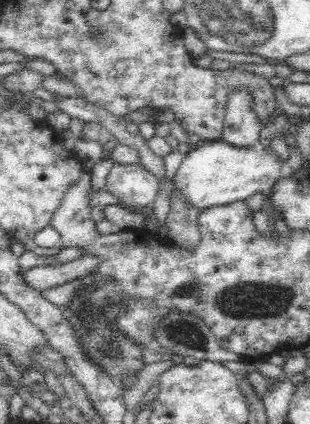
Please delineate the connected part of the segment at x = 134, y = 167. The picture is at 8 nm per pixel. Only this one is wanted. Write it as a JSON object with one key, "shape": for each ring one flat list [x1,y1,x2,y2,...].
{"shape":[[113,163,105,184,119,204,132,210,151,207,158,193,158,179,139,163]]}

